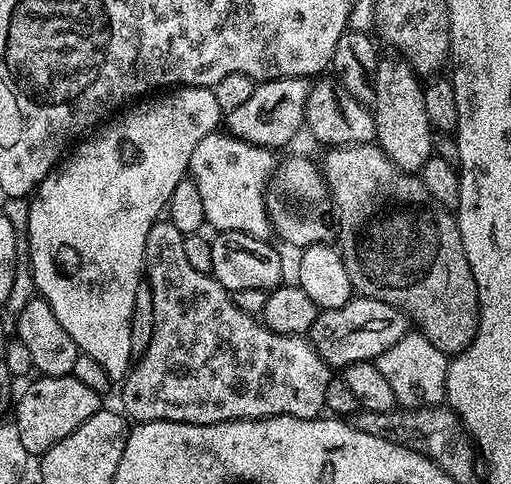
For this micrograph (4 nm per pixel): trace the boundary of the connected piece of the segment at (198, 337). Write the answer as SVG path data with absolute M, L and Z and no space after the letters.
M167 218L158 219L151 226L145 243L145 267L144 275L151 286L151 298L155 298L155 334L151 334L151 342L147 346L145 355L140 357L130 367L129 375L125 377L121 388L121 404L124 415L130 421L146 424L156 420L170 420L171 422L183 422L184 424L218 424L228 420L266 420L269 416L294 416L295 418L307 418L316 420L326 411L325 399L327 398L327 386L331 379L331 369L328 364L319 358L305 336L288 336L287 334L275 334L258 317L251 314L243 314L229 291L208 272L195 270L187 254L183 251L183 242L186 233L175 230L173 223Z

